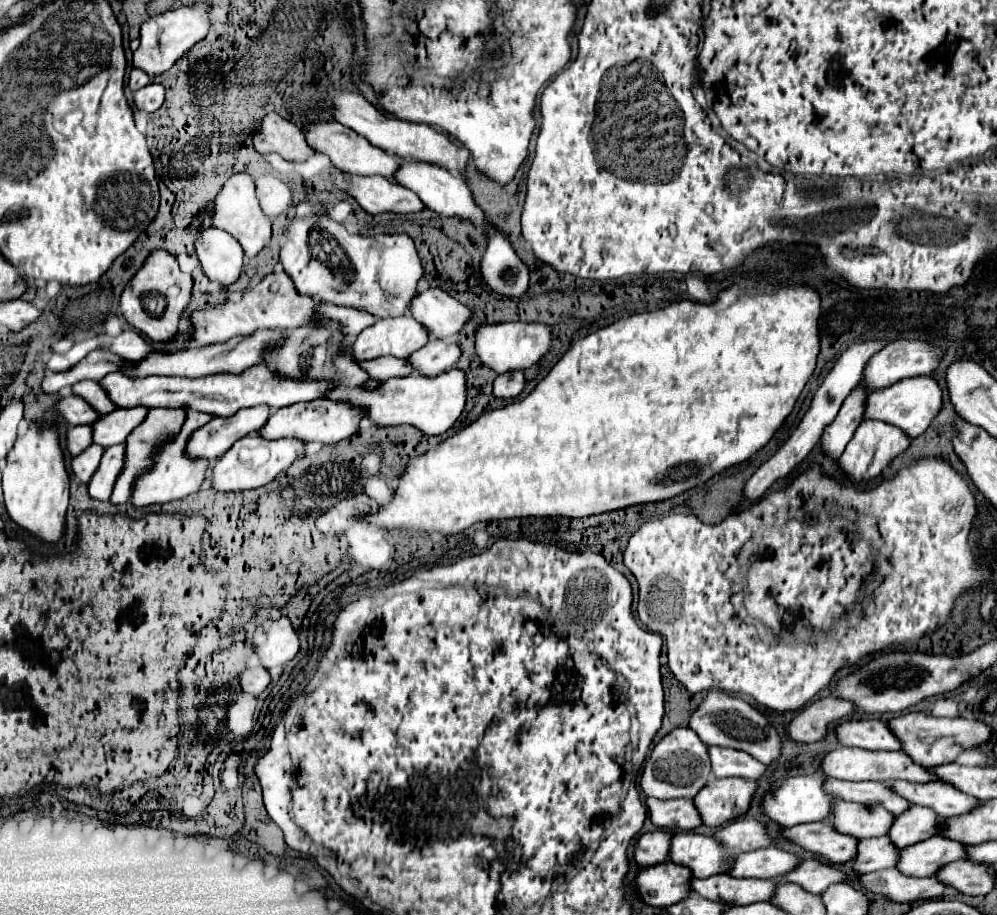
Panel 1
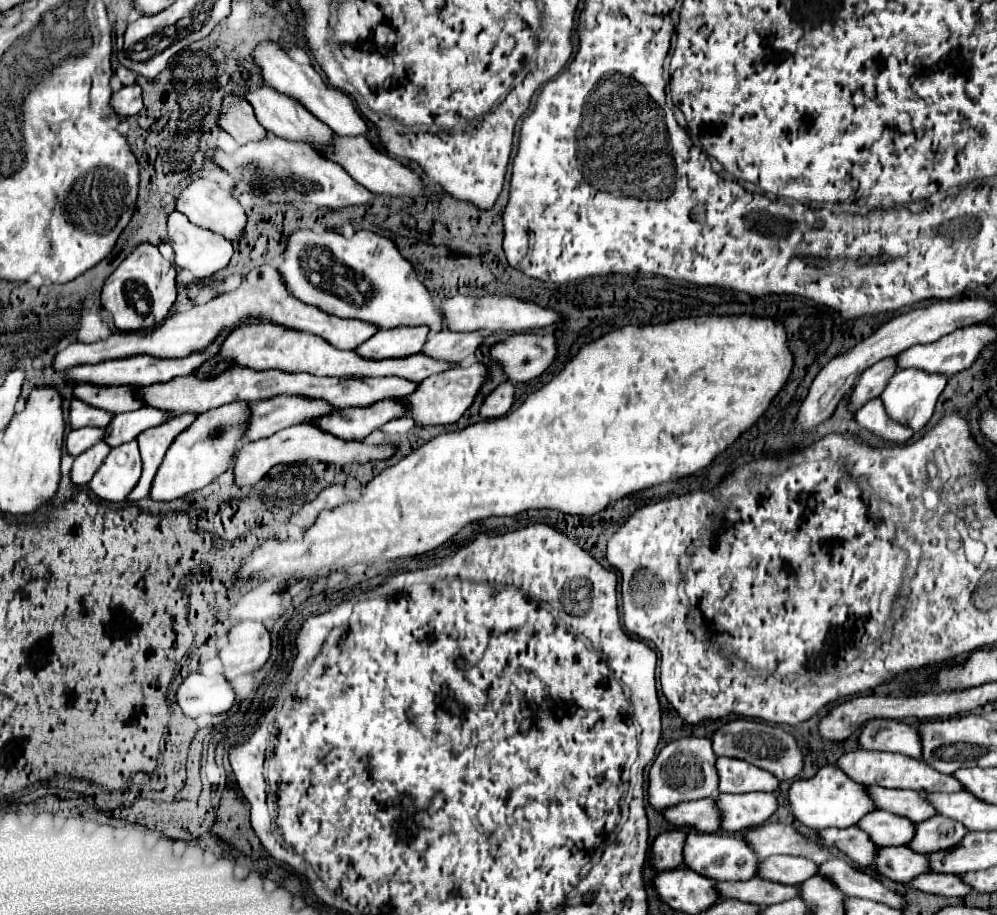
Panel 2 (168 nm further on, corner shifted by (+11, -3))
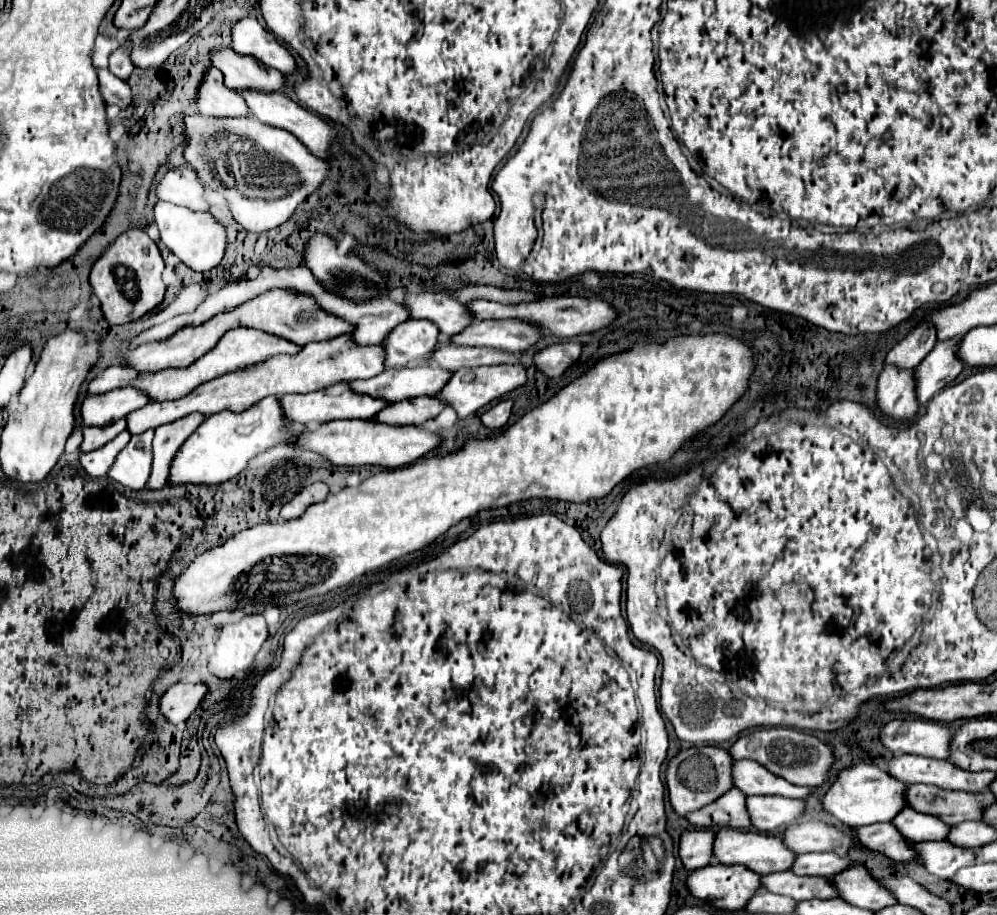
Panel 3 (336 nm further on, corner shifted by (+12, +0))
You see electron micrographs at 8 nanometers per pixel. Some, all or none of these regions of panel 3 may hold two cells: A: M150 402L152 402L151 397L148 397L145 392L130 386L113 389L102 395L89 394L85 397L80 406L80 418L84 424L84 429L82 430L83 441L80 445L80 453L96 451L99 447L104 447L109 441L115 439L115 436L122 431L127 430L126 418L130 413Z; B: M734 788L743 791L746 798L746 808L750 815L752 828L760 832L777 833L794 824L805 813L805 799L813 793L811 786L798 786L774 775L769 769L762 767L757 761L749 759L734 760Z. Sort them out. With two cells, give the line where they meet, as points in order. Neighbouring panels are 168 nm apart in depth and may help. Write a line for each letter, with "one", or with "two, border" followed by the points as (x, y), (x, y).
A: two, border (125, 418), (121, 417), (115, 422), (102, 426), (84, 426)
B: two, border (748, 796), (777, 794), (803, 800)

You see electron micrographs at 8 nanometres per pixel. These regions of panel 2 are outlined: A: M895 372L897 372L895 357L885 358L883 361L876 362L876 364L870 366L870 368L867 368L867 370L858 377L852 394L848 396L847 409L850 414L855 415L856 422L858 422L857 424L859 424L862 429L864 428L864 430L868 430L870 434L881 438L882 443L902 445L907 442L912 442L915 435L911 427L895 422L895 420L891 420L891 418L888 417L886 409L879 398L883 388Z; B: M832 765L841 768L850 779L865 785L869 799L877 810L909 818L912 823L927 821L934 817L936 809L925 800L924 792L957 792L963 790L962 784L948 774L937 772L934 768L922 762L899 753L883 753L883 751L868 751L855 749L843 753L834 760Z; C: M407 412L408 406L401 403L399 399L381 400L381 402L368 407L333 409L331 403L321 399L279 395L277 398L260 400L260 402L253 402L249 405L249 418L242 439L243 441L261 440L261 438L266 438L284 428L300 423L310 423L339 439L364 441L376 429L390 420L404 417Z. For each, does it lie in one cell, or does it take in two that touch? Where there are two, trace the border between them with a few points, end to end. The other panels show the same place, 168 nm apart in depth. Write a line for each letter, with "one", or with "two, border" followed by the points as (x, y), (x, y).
A: two, border (878, 397), (872, 397), (866, 401), (855, 412), (855, 415)
B: two, border (865, 786), (876, 784), (890, 788), (915, 789), (922, 793)
C: two, border (333, 409), (331, 412), (308, 422)

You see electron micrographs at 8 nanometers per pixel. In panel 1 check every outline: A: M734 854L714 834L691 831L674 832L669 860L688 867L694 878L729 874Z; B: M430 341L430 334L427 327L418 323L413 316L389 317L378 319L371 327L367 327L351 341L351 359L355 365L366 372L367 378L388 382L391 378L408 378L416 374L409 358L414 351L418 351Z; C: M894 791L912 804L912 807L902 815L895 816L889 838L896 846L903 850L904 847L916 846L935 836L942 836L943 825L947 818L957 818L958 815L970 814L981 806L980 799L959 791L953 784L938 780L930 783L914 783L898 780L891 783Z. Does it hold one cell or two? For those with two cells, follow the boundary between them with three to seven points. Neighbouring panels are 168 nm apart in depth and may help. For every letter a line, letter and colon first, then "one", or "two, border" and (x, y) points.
A: one
B: two, border (408, 360), (396, 356), (383, 355), (370, 359), (357, 359), (355, 361)
C: two, border (912, 805), (928, 806), (945, 820)

